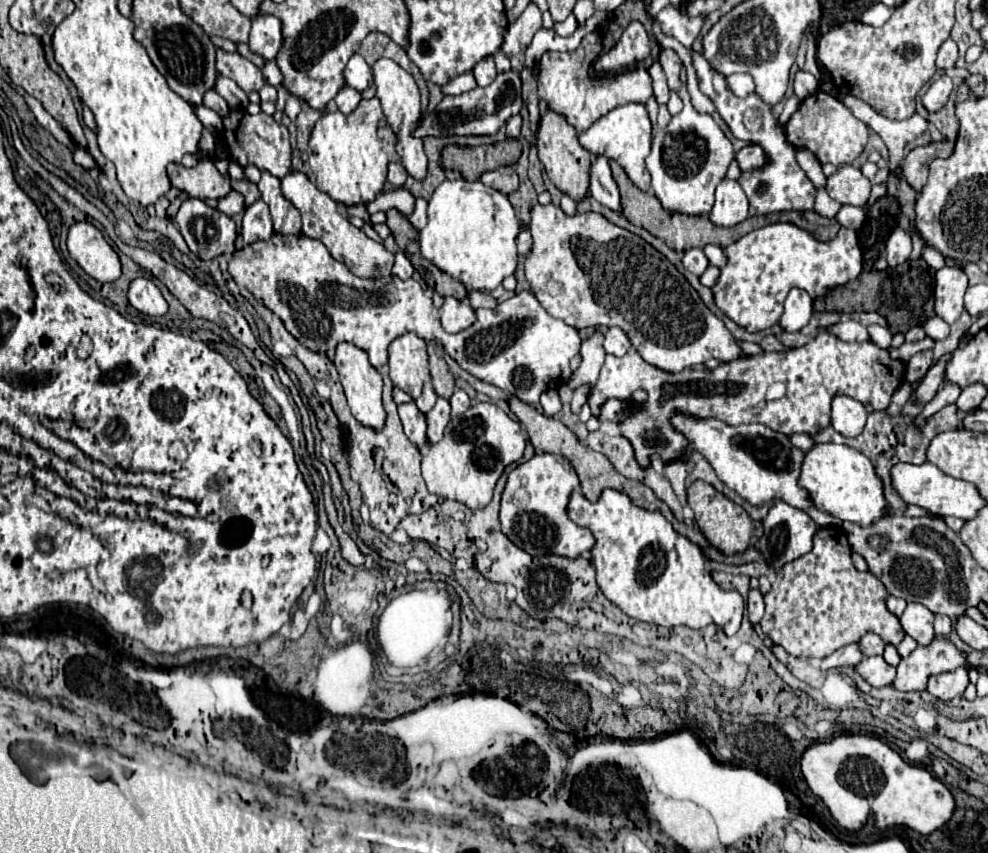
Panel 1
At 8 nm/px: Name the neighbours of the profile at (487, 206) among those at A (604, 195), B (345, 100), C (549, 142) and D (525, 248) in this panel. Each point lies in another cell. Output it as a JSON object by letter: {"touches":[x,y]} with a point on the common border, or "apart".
{"A":"apart","B":"apart","C":"apart","D":{"touches":[515,242]}}

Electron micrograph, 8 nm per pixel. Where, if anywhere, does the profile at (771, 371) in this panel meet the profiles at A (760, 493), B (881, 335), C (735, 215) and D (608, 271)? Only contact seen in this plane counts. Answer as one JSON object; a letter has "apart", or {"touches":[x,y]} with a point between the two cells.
{"A":{"touches":[717,419]},"B":{"touches":[878,345]},"C":"apart","D":{"touches":[660,367]}}

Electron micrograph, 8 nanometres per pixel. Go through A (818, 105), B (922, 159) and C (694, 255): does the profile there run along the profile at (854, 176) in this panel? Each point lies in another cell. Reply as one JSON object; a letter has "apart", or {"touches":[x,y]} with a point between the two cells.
{"A":{"touches":[845,164]},"B":"apart","C":"apart"}

